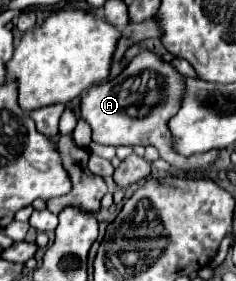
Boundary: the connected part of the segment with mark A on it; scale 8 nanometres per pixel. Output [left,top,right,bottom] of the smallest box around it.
[80,50,218,170]

